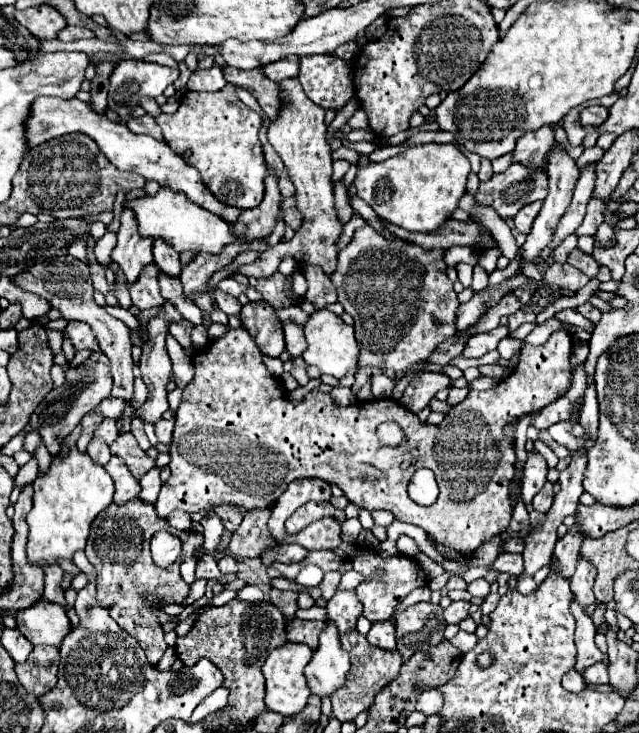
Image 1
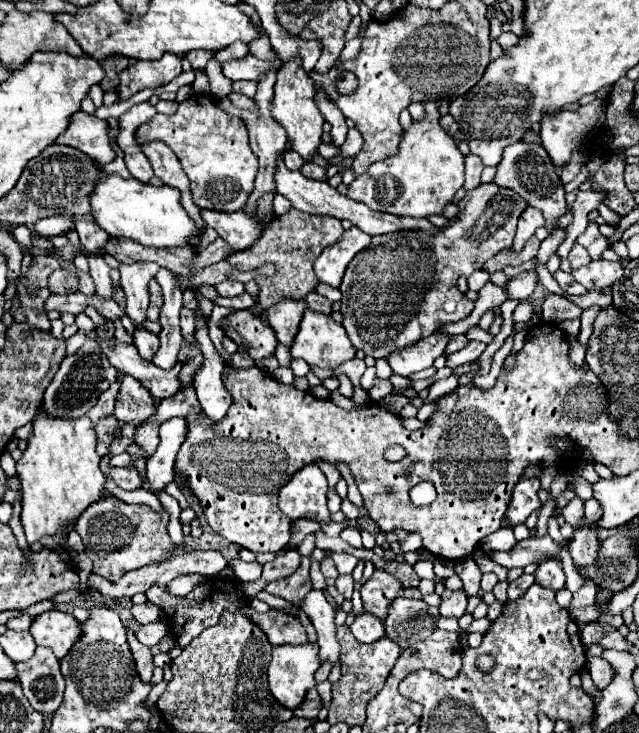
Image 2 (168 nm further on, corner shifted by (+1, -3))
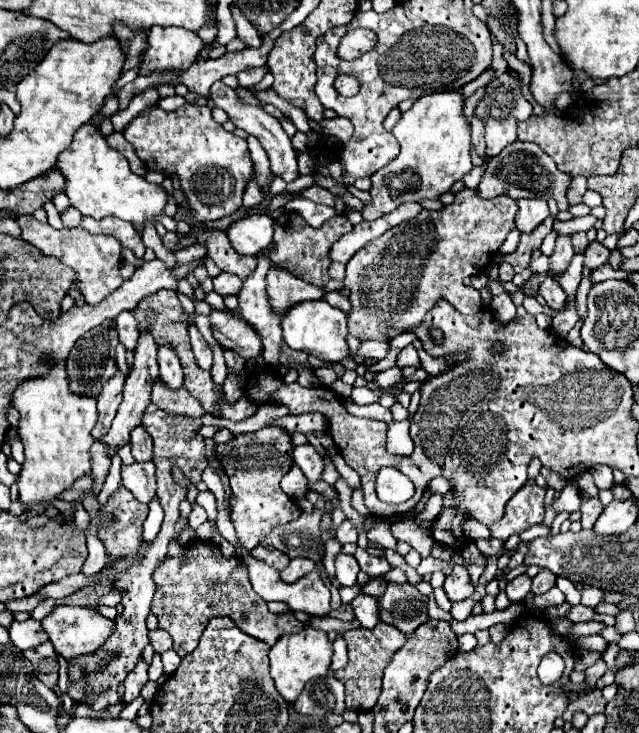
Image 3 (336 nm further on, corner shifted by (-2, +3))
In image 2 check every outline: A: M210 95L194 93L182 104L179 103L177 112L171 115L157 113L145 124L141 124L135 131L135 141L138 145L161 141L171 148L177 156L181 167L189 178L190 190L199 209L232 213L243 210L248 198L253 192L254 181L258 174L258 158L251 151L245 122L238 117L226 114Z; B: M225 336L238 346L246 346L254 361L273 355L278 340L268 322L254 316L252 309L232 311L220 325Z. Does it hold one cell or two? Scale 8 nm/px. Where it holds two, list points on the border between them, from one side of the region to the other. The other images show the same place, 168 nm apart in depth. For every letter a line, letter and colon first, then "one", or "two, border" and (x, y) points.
A: one
B: one

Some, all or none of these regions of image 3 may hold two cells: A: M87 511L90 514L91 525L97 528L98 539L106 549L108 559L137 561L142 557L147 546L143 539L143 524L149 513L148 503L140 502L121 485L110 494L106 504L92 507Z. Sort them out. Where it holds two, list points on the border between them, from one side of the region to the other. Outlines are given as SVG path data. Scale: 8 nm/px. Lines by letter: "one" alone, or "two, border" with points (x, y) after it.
A: one

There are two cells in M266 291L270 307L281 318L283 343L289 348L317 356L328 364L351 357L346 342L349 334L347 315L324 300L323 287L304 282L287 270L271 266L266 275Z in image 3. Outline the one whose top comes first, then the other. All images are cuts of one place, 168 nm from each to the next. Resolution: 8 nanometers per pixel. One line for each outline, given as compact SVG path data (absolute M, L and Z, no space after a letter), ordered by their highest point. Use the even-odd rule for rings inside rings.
M271 266L266 275L266 291L270 307L281 319L299 302L324 299L323 287L314 286L291 272Z
M324 299L299 302L297 306L292 306L281 319L281 329L283 343L289 348L317 356L324 363L338 363L344 358L351 357L348 342L346 342L349 334L347 315L342 310L333 308Z

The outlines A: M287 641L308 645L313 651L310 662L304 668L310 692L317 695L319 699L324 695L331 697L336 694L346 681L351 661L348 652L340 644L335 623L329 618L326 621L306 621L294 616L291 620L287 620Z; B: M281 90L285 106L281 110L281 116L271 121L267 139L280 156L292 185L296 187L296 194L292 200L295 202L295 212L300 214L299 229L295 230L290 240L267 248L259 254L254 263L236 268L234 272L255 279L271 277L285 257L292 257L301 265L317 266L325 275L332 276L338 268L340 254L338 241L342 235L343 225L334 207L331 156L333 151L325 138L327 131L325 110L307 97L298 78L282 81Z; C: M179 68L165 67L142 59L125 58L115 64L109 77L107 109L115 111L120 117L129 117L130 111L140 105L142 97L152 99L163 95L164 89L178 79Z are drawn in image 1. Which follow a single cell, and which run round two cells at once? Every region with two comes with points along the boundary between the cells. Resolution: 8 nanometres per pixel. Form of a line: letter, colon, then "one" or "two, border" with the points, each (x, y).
A: two, border (326, 621), (326, 626), (318, 638), (317, 649), (313, 651)
B: one
C: one

